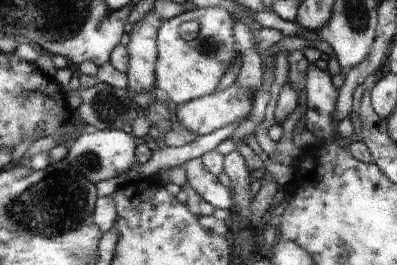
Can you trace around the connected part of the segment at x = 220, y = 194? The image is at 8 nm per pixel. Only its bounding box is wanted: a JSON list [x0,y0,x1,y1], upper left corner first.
[187,158,235,209]

